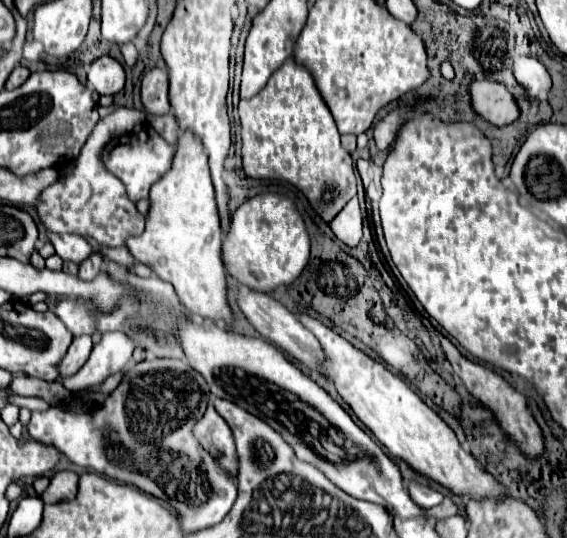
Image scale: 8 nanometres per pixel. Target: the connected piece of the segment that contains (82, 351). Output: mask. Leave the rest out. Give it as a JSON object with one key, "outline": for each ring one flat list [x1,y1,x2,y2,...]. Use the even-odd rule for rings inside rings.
{"outline":[[77,335,77,337,73,337,73,343,71,343,65,359,61,361,61,377,77,373,79,367,89,359,91,347,93,347,91,335]]}

